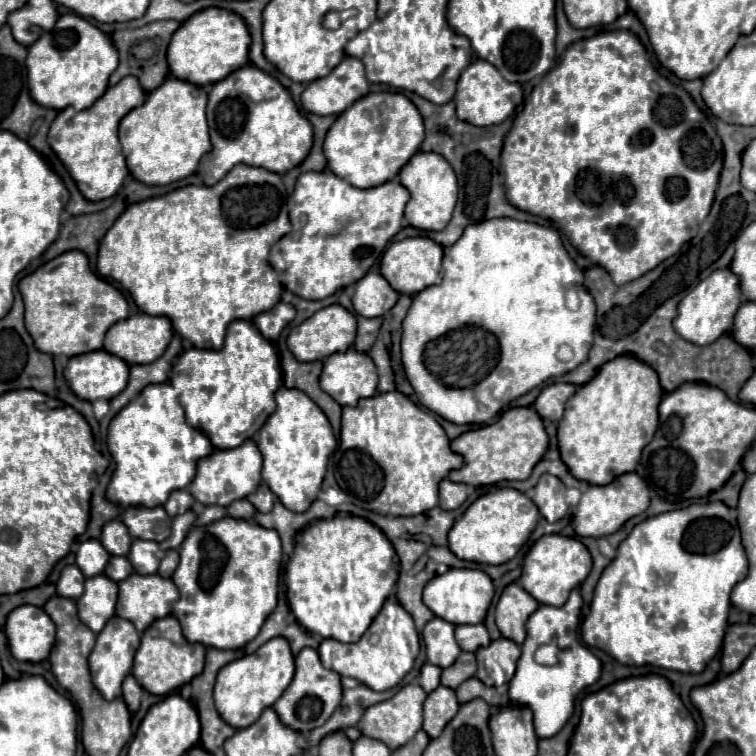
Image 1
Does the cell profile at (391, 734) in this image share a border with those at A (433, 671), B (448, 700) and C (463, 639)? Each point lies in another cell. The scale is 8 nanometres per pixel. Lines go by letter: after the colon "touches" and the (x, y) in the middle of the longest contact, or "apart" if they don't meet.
A: touches (421, 687)
B: touches (422, 711)
C: apart

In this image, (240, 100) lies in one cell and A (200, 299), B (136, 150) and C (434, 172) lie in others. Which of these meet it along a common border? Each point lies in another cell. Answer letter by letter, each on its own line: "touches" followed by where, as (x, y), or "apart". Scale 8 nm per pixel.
A: touches (247, 165)
B: touches (208, 132)
C: apart

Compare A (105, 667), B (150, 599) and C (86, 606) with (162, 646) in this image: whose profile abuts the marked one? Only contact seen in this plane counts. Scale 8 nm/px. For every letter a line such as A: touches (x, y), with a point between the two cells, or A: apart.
A: touches (135, 653)
B: touches (155, 620)
C: apart

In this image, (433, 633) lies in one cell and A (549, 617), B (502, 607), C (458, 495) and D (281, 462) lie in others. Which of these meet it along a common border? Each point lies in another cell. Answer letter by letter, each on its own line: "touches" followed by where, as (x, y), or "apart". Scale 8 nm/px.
A: apart
B: apart
C: apart
D: apart

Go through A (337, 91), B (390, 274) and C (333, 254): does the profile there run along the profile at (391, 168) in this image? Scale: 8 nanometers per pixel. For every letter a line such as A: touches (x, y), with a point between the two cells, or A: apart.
A: touches (351, 105)
B: apart
C: touches (355, 185)

